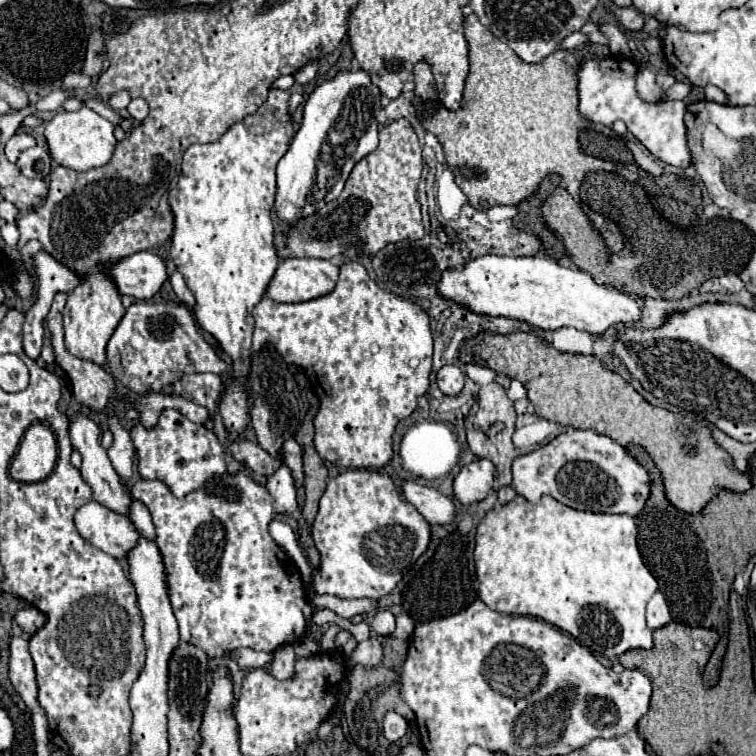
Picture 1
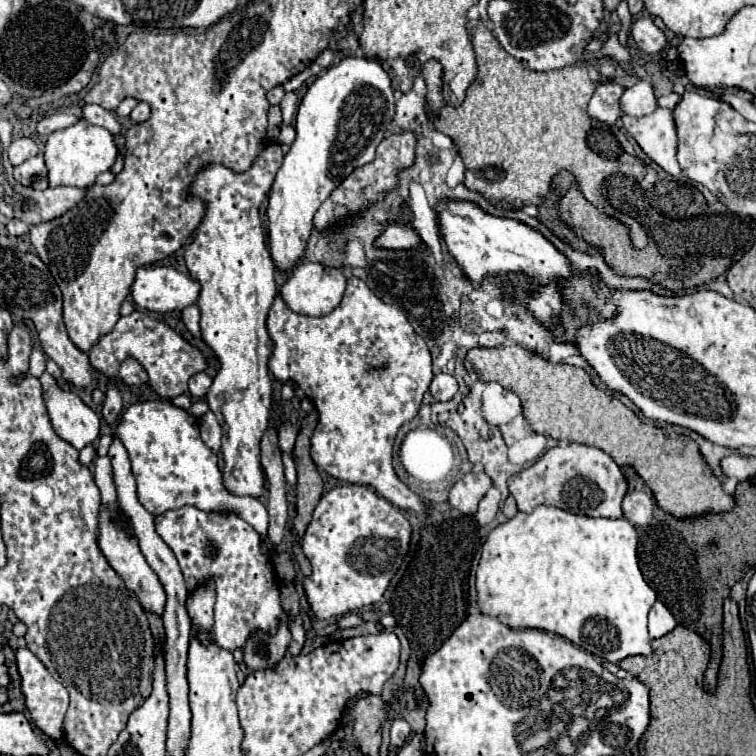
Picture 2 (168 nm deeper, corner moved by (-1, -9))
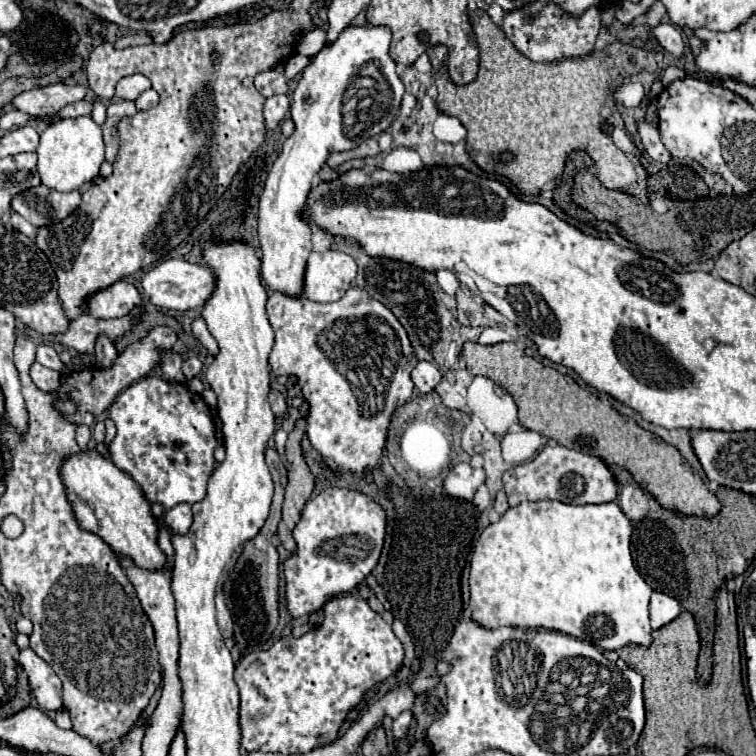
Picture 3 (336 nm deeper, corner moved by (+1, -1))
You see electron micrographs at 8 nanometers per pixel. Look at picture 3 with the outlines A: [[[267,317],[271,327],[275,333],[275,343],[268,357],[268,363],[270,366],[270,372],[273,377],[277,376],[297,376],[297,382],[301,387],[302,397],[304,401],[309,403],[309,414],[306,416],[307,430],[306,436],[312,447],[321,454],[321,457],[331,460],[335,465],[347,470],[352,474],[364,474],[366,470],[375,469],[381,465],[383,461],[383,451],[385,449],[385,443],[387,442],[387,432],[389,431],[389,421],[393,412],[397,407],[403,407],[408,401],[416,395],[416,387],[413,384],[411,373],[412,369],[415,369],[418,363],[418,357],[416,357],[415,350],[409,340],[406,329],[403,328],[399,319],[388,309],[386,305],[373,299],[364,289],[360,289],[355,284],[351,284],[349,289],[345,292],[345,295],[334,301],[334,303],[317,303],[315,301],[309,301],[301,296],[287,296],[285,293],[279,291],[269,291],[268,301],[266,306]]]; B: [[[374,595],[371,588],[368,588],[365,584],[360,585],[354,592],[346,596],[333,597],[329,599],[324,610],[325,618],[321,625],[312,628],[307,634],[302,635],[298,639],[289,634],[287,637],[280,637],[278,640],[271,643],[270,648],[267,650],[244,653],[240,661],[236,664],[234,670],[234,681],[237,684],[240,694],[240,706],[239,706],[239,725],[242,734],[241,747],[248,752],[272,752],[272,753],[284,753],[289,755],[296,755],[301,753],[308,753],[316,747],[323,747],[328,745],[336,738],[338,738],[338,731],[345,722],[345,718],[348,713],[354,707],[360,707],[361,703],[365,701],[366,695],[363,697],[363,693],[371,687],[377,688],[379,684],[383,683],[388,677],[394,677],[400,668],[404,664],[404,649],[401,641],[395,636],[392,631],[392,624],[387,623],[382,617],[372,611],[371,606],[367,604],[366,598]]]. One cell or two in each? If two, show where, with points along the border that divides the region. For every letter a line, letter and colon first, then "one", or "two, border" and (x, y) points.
A: one
B: one

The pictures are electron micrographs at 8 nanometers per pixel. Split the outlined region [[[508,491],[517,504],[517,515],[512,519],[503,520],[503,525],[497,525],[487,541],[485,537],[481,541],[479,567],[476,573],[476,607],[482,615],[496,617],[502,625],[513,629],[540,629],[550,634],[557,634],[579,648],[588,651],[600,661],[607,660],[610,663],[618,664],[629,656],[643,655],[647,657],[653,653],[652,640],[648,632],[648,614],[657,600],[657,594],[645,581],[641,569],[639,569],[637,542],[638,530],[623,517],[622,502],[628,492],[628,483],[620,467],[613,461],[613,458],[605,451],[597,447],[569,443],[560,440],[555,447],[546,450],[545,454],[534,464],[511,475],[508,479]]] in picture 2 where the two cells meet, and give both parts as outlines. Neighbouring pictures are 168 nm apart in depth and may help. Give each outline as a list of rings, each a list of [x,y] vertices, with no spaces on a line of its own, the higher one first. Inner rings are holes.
[[[560,440],[534,464],[511,475],[508,491],[515,499],[518,512],[522,513],[532,513],[538,505],[548,505],[576,515],[621,518],[628,483],[620,467],[605,451]]]
[[[538,505],[532,513],[517,512],[515,517],[502,522],[503,525],[497,525],[489,533],[487,541],[485,541],[485,537],[481,541],[475,585],[477,588],[476,607],[482,615],[496,617],[502,625],[513,629],[540,629],[550,632],[550,634],[560,635],[596,656],[600,661],[606,659],[610,663],[618,664],[629,656],[643,655],[647,657],[653,653],[652,640],[648,632],[648,614],[655,600],[657,600],[657,594],[647,585],[641,569],[639,569],[638,530],[634,525],[631,525],[624,517],[588,517],[588,515],[576,515],[548,505]]]

